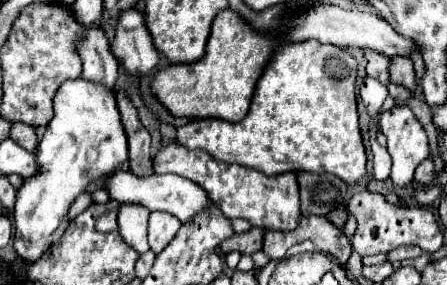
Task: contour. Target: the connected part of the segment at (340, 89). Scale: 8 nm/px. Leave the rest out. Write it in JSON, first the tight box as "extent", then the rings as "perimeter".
{"extent":[176,39,366,185],"perimeter":[[[316,39],[288,43],[272,57],[272,65],[266,65],[264,75],[256,85],[250,111],[240,123],[224,119],[192,119],[178,129],[176,139],[188,149],[204,149],[216,161],[248,165],[268,175],[286,171],[328,171],[344,183],[354,185],[366,175],[366,149],[362,145],[356,113],[356,73],[358,61],[340,47],[324,45]]]}

